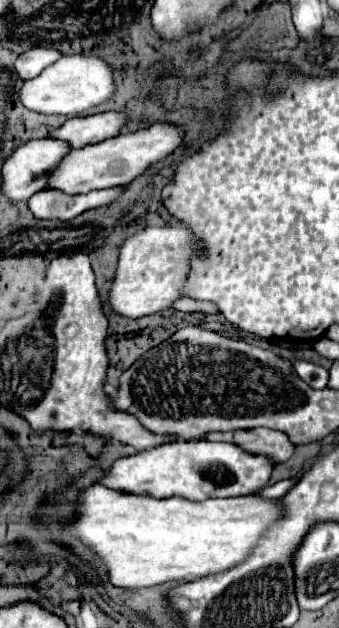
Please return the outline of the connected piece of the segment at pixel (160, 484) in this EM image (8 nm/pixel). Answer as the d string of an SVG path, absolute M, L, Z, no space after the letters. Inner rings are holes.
M168 442L152 450L116 460L100 484L114 490L150 494L156 498L184 496L188 500L206 500L254 494L270 482L272 470L274 462L270 462L270 458L244 454L244 450L232 442Z

